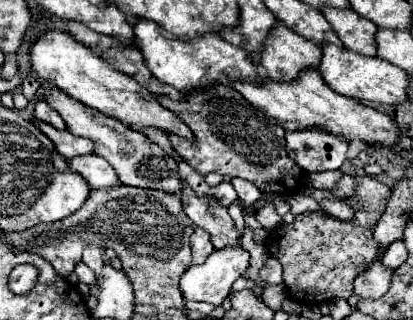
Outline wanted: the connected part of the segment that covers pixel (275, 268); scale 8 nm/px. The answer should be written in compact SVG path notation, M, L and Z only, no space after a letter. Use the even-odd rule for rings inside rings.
M268 258L264 268L260 270L260 278L266 284L280 284L282 282L282 264L276 258Z

